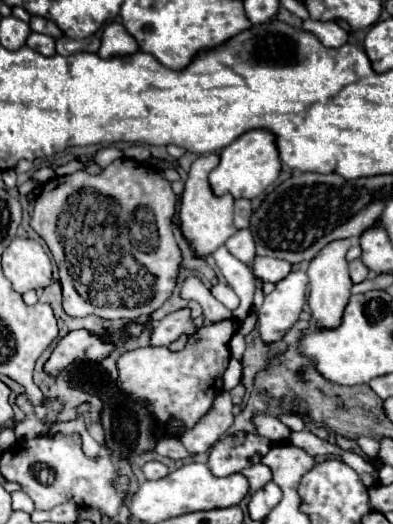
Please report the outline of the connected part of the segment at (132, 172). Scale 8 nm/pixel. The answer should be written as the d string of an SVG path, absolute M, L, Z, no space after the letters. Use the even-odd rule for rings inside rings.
M132 158L114 160L100 174L80 170L48 180L36 198L30 226L44 238L58 266L64 312L68 316L96 314L108 320L134 320L158 310L170 298L182 264L182 252L172 234L174 214L176 196L170 182L160 170L144 166Z

